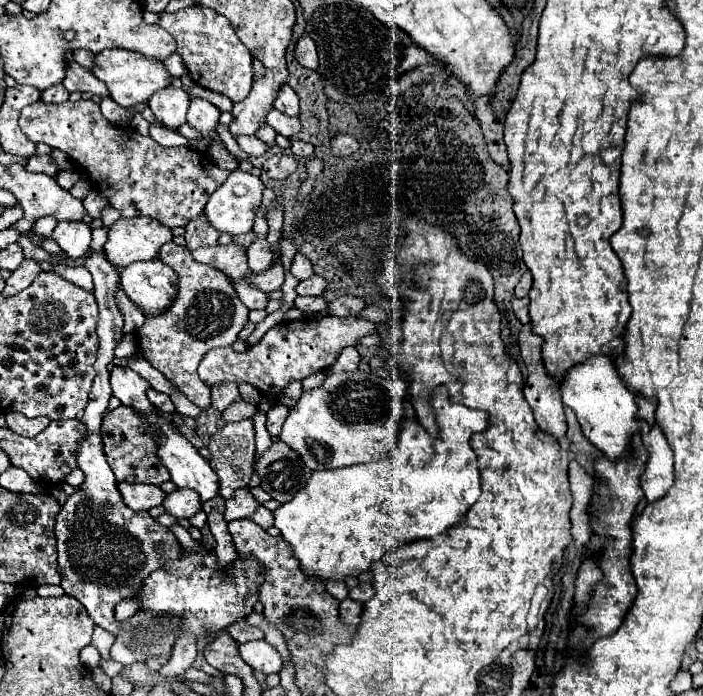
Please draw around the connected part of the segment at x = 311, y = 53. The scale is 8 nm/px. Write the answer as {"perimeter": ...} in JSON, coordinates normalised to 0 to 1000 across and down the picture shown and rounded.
{"perimeter":[[[432,49],[418,72],[418,83],[421,89],[427,89],[432,98],[450,101],[452,98],[452,78],[450,78],[450,66],[444,60],[444,55],[438,49]]]}

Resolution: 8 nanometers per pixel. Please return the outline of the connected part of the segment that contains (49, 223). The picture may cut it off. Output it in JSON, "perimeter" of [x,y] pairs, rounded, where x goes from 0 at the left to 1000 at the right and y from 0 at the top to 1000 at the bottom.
{"perimeter":[[[57,313],[57,316],[51,316],[51,322],[48,322],[48,333],[57,336],[57,339],[74,339],[80,322],[83,322],[80,313]]]}

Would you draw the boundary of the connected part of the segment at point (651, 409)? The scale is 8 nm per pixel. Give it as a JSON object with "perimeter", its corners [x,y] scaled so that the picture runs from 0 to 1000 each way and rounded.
{"perimeter":[[[905,566],[905,580],[908,580],[908,598],[910,603],[922,609],[933,609],[930,592],[933,592],[933,575],[930,572],[916,572],[913,566]]]}

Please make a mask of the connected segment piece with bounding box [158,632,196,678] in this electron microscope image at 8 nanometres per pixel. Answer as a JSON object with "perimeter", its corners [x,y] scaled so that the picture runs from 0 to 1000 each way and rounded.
{"perimeter":[[[256,911],[253,922],[248,925],[245,934],[245,945],[225,963],[225,968],[245,974],[245,971],[259,971],[262,963],[267,963],[273,957],[273,951],[279,948],[279,917],[273,911]]]}

